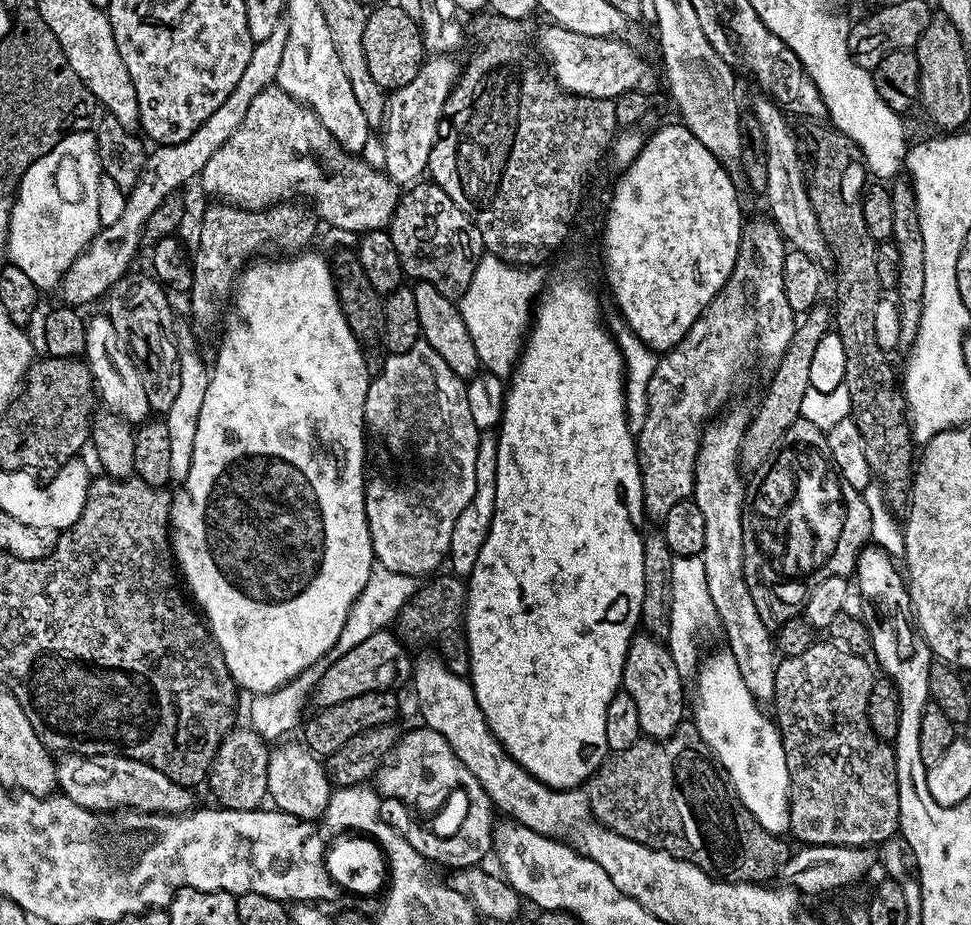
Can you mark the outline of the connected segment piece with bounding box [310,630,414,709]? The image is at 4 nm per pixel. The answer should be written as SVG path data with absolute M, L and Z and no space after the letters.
M383 630L370 634L364 642L331 661L326 674L323 674L322 680L311 693L311 703L316 703L317 709L338 706L338 702L346 702L346 698L358 698L358 694L387 692L399 689L399 684L407 685L414 667L413 657L408 657L407 651L409 649L395 631Z

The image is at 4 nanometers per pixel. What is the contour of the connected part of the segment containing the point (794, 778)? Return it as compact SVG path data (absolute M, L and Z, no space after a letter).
M814 642L802 650L802 654L783 657L776 666L774 723L780 729L786 770L790 774L790 832L804 846L880 846L891 841L900 830L896 748L889 741L878 739L866 714L866 702L874 679L873 665L868 665L865 657L855 656L843 646L825 643Z

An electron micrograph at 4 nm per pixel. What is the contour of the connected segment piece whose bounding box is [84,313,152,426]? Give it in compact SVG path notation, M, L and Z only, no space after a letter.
M100 313L87 319L85 323L86 346L84 358L91 372L95 387L105 402L103 404L109 411L114 411L124 416L134 426L138 426L149 419L151 408L146 396L146 388L142 383L141 374L129 355L128 349L123 342L114 324L106 314Z

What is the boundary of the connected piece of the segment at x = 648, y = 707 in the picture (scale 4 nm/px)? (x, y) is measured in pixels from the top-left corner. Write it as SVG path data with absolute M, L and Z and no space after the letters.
M637 634L628 643L628 653L624 663L623 691L634 698L638 709L638 726L641 733L650 740L669 740L685 723L684 684L678 667L671 657L671 650L663 640L656 640L647 634Z

